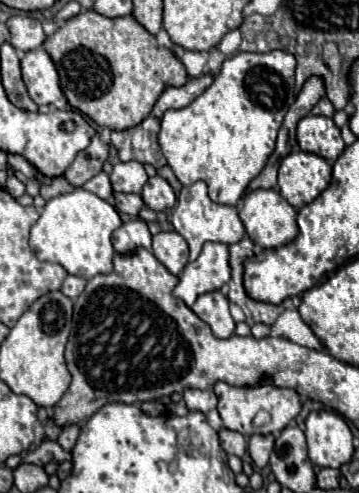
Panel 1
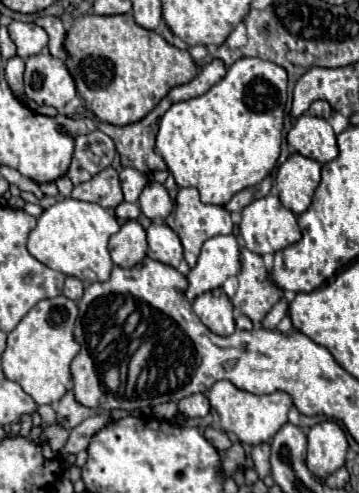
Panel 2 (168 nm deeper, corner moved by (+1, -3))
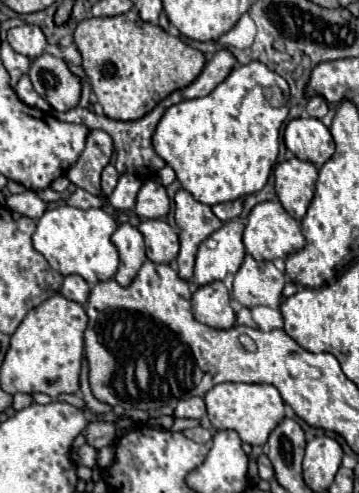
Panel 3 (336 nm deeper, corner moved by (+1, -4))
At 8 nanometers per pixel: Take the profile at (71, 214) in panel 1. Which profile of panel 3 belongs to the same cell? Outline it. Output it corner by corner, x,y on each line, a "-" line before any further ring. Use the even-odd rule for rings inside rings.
60,206
44,212
44,216
36,224
32,242
54,270
64,276
80,274
90,286
94,286
96,282
110,280
118,270
118,250
110,240
114,230
114,218
100,208
80,210
74,206

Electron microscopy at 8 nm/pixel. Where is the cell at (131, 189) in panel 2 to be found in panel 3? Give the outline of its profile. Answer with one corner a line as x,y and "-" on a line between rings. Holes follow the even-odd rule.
122,174
118,178
118,186
108,198
108,202
118,210
132,210
136,204
136,197
142,186
142,181
134,174

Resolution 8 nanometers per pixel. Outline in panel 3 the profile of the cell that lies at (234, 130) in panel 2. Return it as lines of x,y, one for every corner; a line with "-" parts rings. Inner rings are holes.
262,62
236,66
208,96
170,106
160,118
152,146
174,168
178,182
202,204
230,202
264,188
276,164
282,122
288,116
288,84
-
266,92
278,92
280,102
268,102

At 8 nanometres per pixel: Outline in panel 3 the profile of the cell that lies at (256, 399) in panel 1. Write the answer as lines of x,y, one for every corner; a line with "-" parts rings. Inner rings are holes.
216,384
204,396
208,418
218,430
234,430
240,434
242,442
252,446
266,444
270,432
284,418
284,400
280,392
270,384

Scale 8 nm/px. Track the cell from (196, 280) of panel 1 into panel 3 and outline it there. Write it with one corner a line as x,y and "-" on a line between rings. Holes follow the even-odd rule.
230,220
200,244
194,268
194,282
198,286
224,280
228,272
238,272
244,260
242,232
244,224
240,220

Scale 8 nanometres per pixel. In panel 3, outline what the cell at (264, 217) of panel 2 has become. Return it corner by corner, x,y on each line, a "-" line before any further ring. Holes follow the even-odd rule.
270,200
270,202
262,202
256,204
248,216
246,222
246,230
244,230
244,246
248,250
248,254
252,254
252,258
260,260
276,260
276,258
286,258
298,250
302,250
306,244
302,228
298,224
298,220
294,220
278,200

